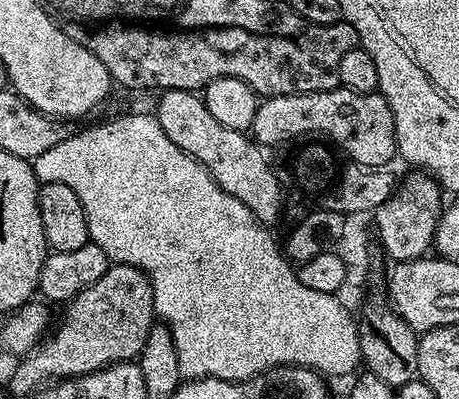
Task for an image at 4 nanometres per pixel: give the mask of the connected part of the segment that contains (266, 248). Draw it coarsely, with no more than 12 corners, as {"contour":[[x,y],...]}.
{"contour":[[150,114],[32,159],[152,284],[183,379],[353,375],[310,290]]}

